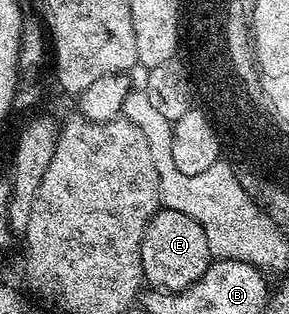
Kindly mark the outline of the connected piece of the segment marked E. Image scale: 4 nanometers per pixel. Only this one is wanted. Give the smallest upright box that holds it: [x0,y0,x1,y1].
[142,208,213,292]

